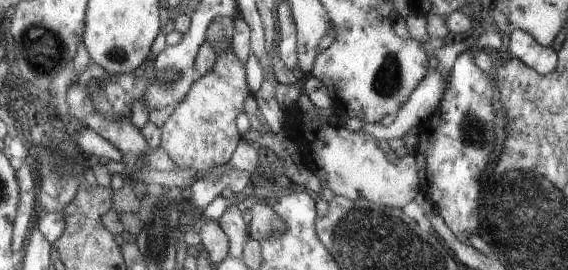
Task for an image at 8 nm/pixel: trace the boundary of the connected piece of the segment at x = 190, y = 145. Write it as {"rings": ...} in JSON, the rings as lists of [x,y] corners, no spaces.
{"rings":[[[218,45],[216,48],[223,53],[217,56],[213,71],[198,76],[189,93],[161,127],[161,149],[179,167],[207,171],[222,166],[231,159],[241,140],[235,119],[244,111],[245,98],[249,94],[246,65],[231,46]]]}

